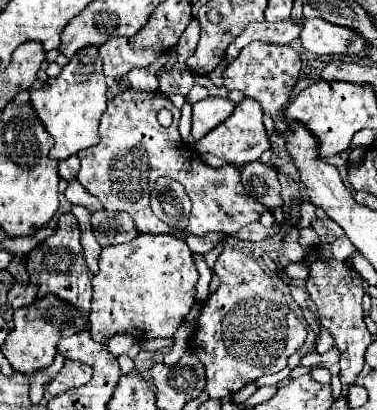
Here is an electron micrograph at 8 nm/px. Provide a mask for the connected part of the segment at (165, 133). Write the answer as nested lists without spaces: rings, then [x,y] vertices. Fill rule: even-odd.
[[[127,89],[119,95],[115,95],[111,101],[107,101],[107,111],[101,117],[101,141],[99,145],[95,145],[93,149],[85,149],[81,151],[81,155],[77,155],[81,159],[81,171],[77,175],[77,181],[91,193],[95,195],[107,211],[115,211],[115,213],[129,213],[137,225],[139,233],[149,233],[149,235],[161,235],[161,233],[173,233],[165,223],[157,221],[157,217],[151,211],[149,205],[149,195],[157,183],[159,177],[171,177],[175,181],[179,181],[185,187],[185,193],[191,197],[193,209],[191,209],[191,217],[189,217],[189,231],[193,235],[203,235],[209,231],[221,231],[221,233],[235,233],[241,227],[259,221],[261,213],[265,211],[265,207],[257,201],[253,201],[241,185],[239,179],[239,171],[233,165],[223,165],[219,169],[205,165],[203,161],[197,163],[189,163],[191,161],[191,151],[185,151],[185,143],[179,135],[177,123],[179,123],[181,111],[177,107],[173,107],[173,103],[157,93],[157,91],[137,91],[137,89]],[[161,109],[169,109],[173,113],[173,123],[171,127],[161,127],[157,121],[157,113]]]

